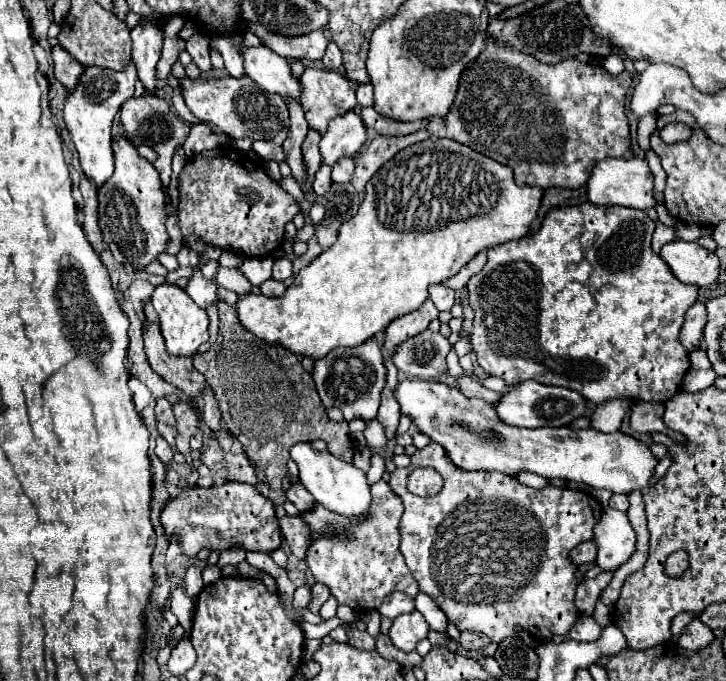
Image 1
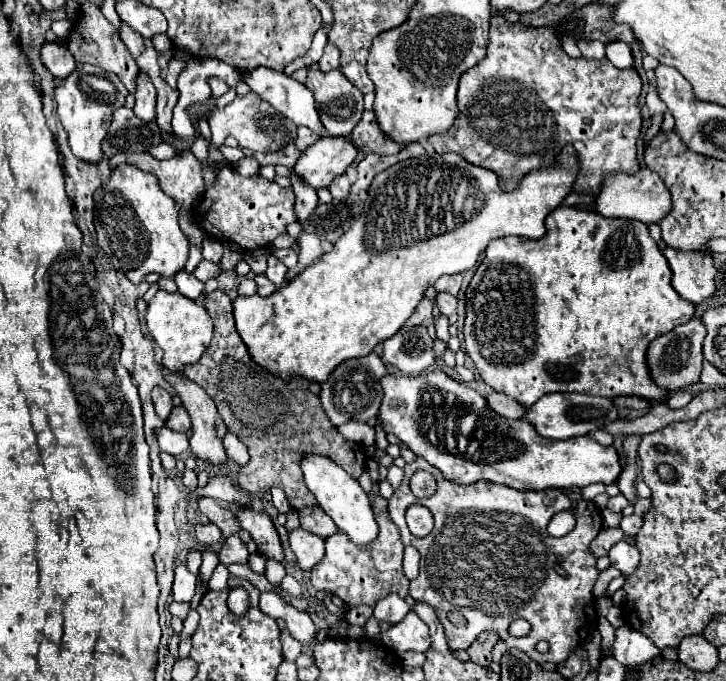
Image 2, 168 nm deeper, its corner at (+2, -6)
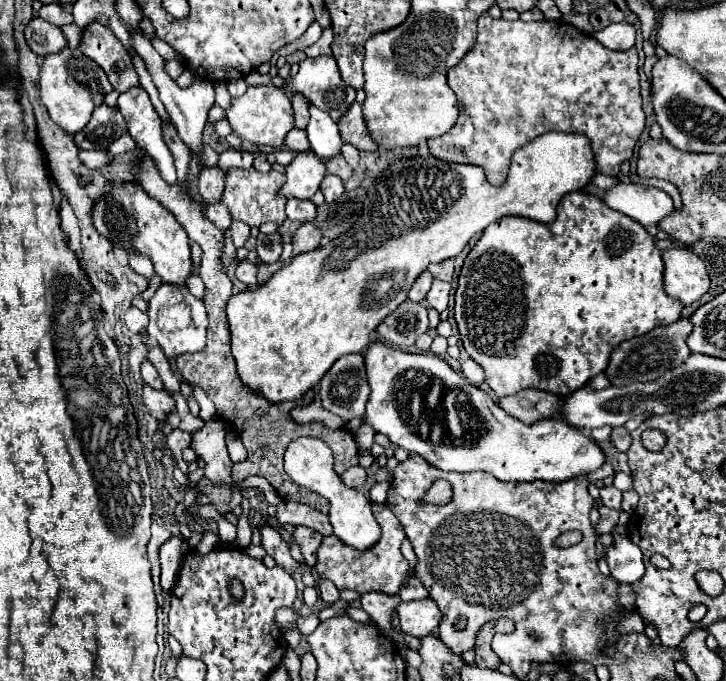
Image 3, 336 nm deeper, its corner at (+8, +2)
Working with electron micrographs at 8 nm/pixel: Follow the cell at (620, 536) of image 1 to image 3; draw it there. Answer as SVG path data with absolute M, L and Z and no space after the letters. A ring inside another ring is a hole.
M614 535L614 545L606 549L608 567L614 579L620 583L638 583L644 575L644 561L642 551L624 535Z

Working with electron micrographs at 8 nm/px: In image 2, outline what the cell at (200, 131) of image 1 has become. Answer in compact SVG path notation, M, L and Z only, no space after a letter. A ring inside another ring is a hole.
M162 143L162 145L158 145L158 147L152 147L150 153L152 153L156 159L170 159L170 157L180 155L180 149L178 149L176 145L172 145L172 143Z

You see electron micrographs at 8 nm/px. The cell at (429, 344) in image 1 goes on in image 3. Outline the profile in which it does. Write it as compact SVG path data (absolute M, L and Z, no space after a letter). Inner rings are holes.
M406 299L378 327L380 339L398 349L410 349L418 335L428 331L428 309L424 303Z

